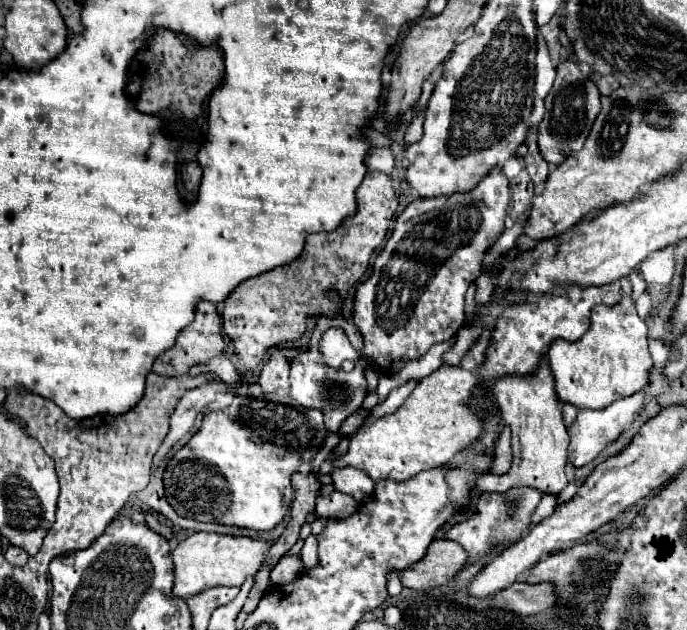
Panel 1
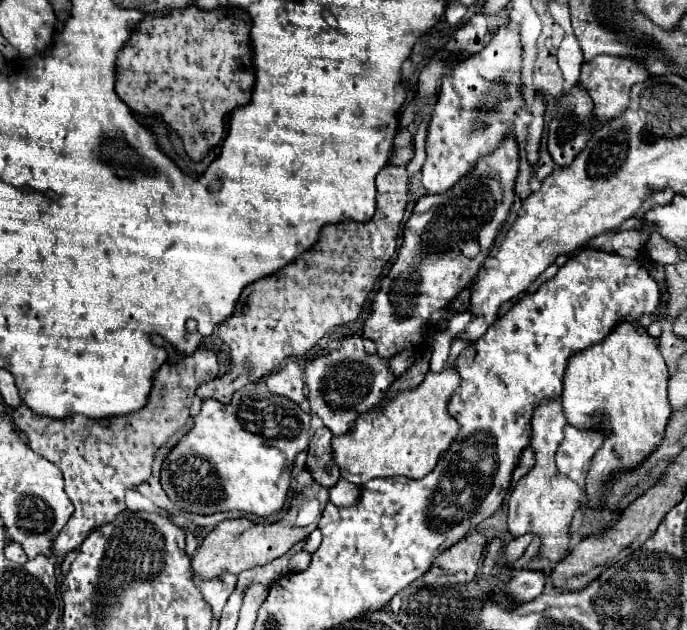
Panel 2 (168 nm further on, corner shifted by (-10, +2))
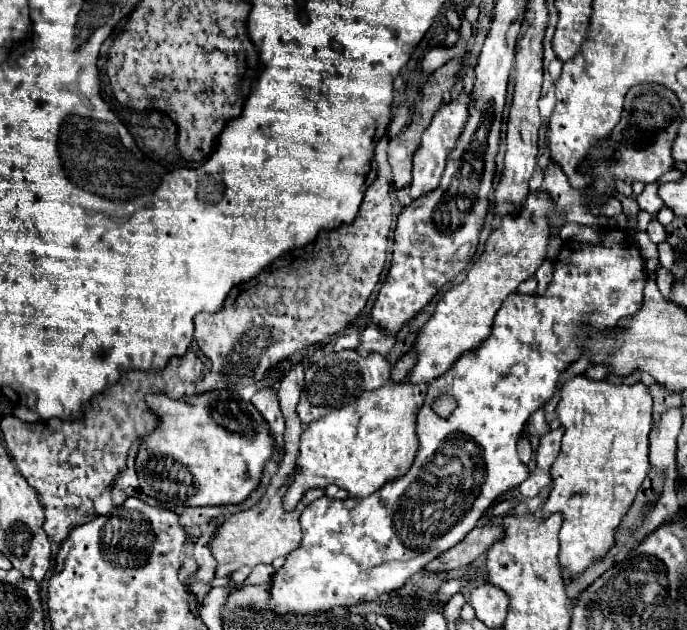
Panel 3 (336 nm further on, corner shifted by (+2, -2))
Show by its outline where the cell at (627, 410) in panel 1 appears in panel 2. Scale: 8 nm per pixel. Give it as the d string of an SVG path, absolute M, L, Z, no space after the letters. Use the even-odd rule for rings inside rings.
M566 425L564 441L560 443L560 449L556 453L556 465L562 475L568 475L574 469L586 471L592 455L602 447L604 443L604 429L592 429L592 431L578 431L578 427Z

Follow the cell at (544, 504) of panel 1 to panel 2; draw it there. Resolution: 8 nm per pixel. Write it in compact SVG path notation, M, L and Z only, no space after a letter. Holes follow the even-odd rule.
M526 533L526 535L518 537L516 541L510 541L510 543L504 547L504 559L506 559L506 561L516 561L518 557L522 557L522 553L524 553L524 549L530 545L532 537L534 537L532 533Z

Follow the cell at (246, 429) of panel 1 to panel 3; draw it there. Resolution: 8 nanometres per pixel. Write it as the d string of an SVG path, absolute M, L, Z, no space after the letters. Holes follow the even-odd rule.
M206 391L200 395L184 395L172 399L164 393L146 395L148 409L158 415L158 425L150 435L142 437L136 453L136 475L140 489L166 507L206 507L244 501L260 483L262 469L270 459L274 445L266 421L256 407L238 397L234 391Z

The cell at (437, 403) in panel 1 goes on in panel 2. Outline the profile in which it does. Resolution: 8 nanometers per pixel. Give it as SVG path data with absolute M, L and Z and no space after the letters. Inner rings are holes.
M454 369L428 373L416 389L398 393L382 411L366 411L360 415L350 433L332 439L340 475L354 485L364 485L376 477L404 475L422 479L428 475L460 433L460 425L448 413L448 399L452 399L458 387L460 375Z

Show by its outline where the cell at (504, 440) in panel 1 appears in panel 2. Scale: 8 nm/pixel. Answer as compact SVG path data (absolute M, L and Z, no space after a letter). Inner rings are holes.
M526 447L526 449L522 451L522 455L520 455L520 461L518 461L514 473L512 473L511 485L513 487L515 487L516 481L518 481L526 471L532 469L532 465L534 465L534 451L532 451L530 447Z

